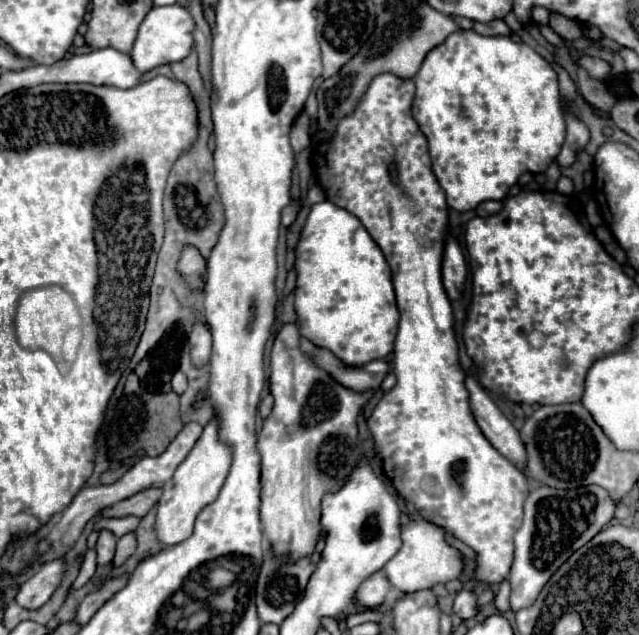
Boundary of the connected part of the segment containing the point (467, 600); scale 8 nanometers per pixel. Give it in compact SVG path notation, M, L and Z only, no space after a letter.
M460 590L454 598L454 614L460 618L474 618L480 612L480 606L476 602L476 594L470 590Z

